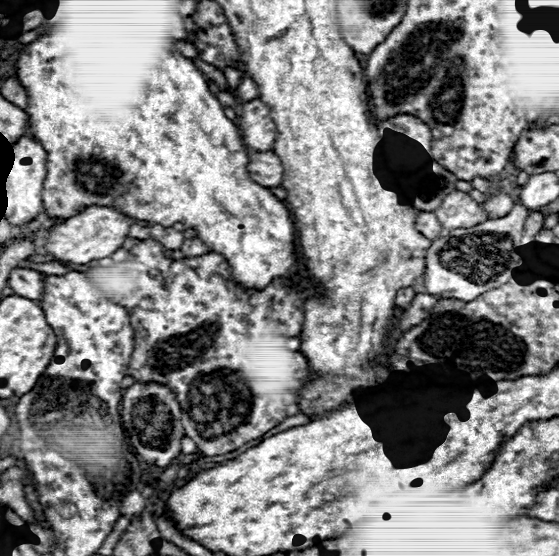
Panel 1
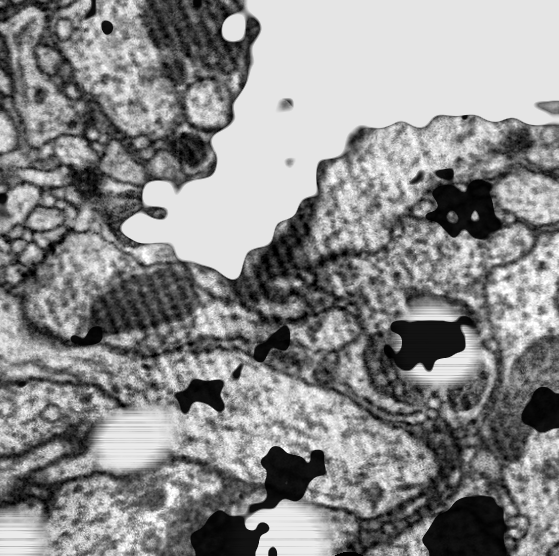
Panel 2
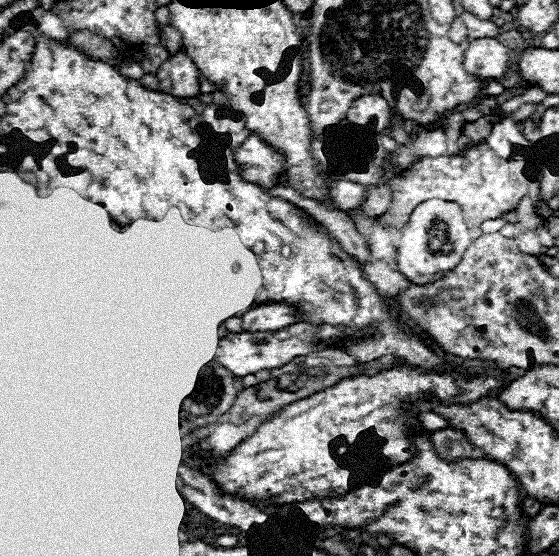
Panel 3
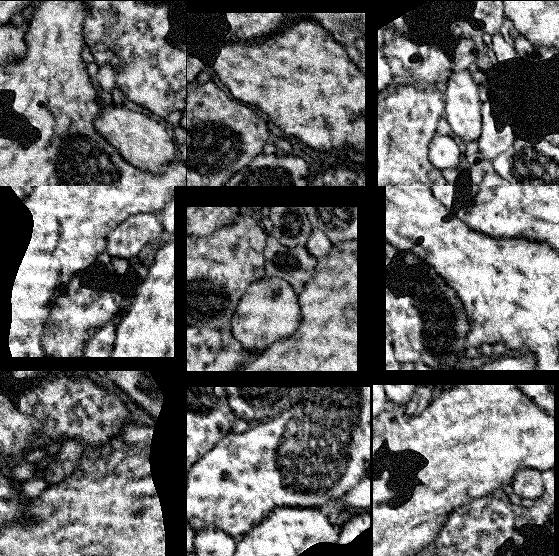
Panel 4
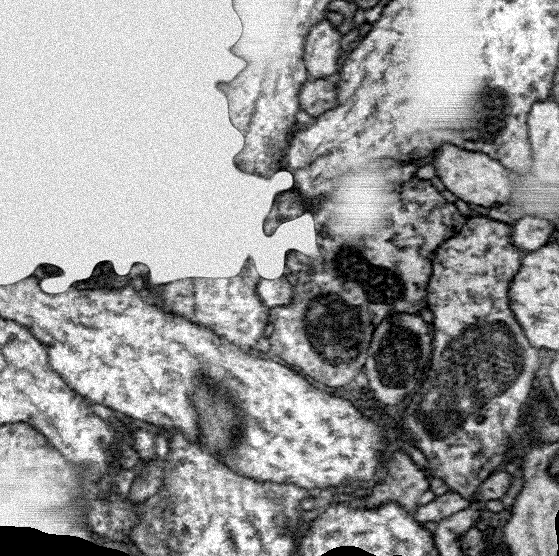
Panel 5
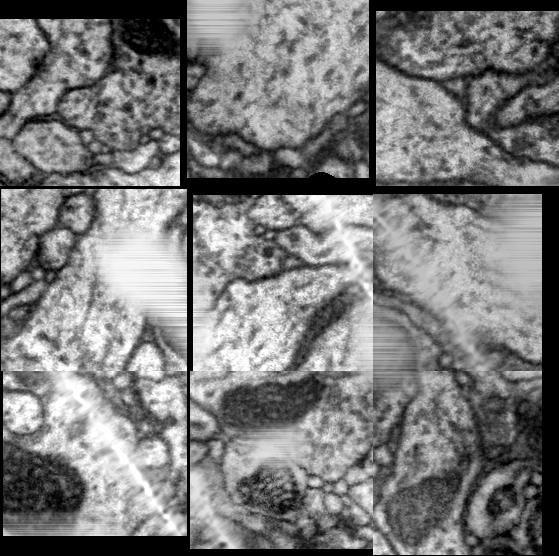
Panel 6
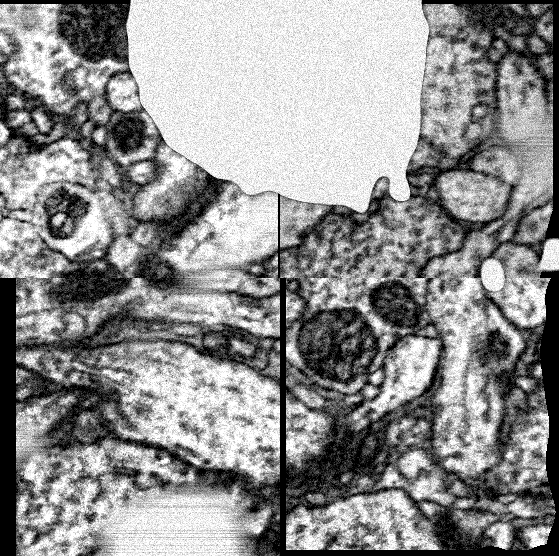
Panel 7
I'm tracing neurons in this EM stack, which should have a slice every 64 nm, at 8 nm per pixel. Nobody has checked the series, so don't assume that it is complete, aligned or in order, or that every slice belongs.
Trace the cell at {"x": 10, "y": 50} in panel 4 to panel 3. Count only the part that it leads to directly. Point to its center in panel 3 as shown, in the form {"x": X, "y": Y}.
{"x": 257, "y": 164}

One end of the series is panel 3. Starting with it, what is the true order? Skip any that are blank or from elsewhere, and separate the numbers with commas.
3, 7, 6, 2, 1, 5, 4

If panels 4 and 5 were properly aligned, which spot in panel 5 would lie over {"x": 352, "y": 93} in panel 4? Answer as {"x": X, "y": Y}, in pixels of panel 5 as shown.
{"x": 344, "y": 476}

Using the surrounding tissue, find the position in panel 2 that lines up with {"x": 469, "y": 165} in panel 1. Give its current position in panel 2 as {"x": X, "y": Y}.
{"x": 148, "y": 124}

